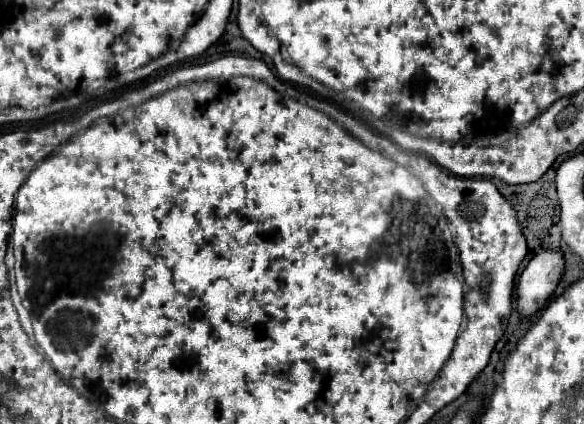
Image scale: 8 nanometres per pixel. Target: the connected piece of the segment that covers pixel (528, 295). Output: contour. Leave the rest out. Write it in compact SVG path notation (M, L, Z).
M543 248L529 260L517 284L517 306L523 316L533 316L545 306L547 298L555 292L563 270L563 252L555 248Z

